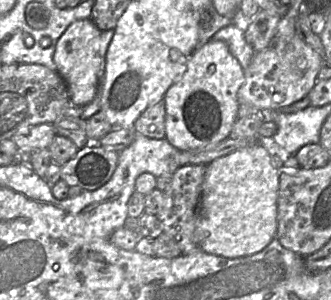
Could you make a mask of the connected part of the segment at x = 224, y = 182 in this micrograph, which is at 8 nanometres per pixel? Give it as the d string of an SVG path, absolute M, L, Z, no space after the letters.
M252 143L244 148L238 149L232 153L221 156L206 165L206 171L201 188L201 197L199 205L200 222L196 230L196 240L200 245L200 250L212 254L223 256L227 258L238 258L256 254L262 251L273 239L276 238L277 232L277 201L279 192L279 176L280 171L278 166L268 150L260 143Z

